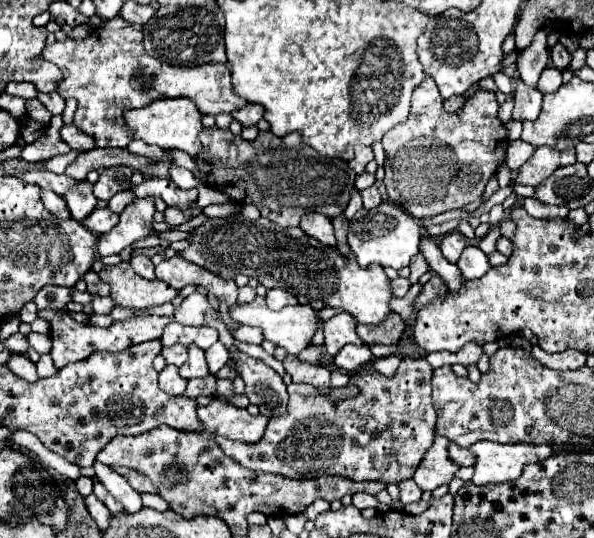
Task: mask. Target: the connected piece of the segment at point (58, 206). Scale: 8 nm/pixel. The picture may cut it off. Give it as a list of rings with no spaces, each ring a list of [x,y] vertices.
[[[43,190],[43,192],[41,192],[41,200],[43,200],[45,208],[47,208],[51,214],[55,214],[57,218],[61,218],[61,220],[69,220],[69,218],[71,218],[71,212],[69,212],[65,200],[63,200],[61,196],[55,196],[55,192]]]

